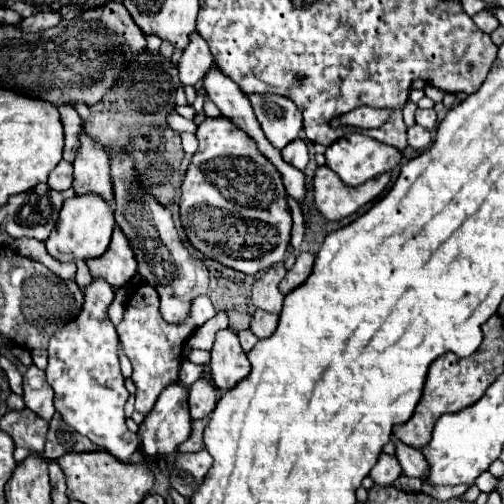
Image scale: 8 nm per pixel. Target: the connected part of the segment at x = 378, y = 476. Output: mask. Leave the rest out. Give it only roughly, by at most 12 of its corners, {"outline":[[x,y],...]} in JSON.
{"outline":[[380,455],[370,471],[378,485],[392,485],[400,475],[394,455]]}

